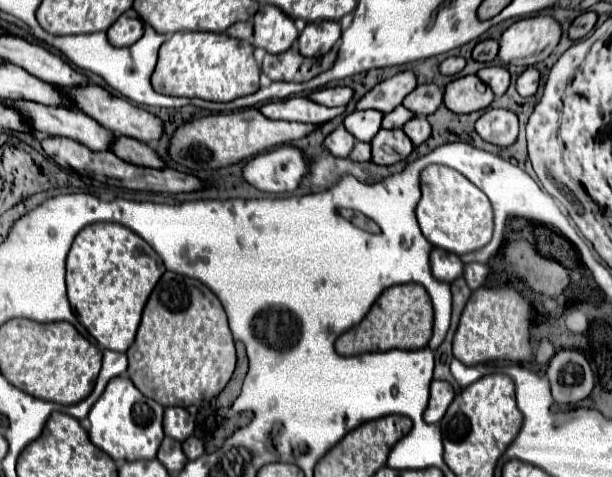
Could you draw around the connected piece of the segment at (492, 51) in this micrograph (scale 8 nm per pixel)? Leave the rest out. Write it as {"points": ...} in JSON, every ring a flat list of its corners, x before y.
{"points":[[494,39,480,41,480,43,476,43,476,47,472,49,472,59,474,59,474,61,488,63,488,61,492,61,496,55,498,55,498,41,494,41]]}

